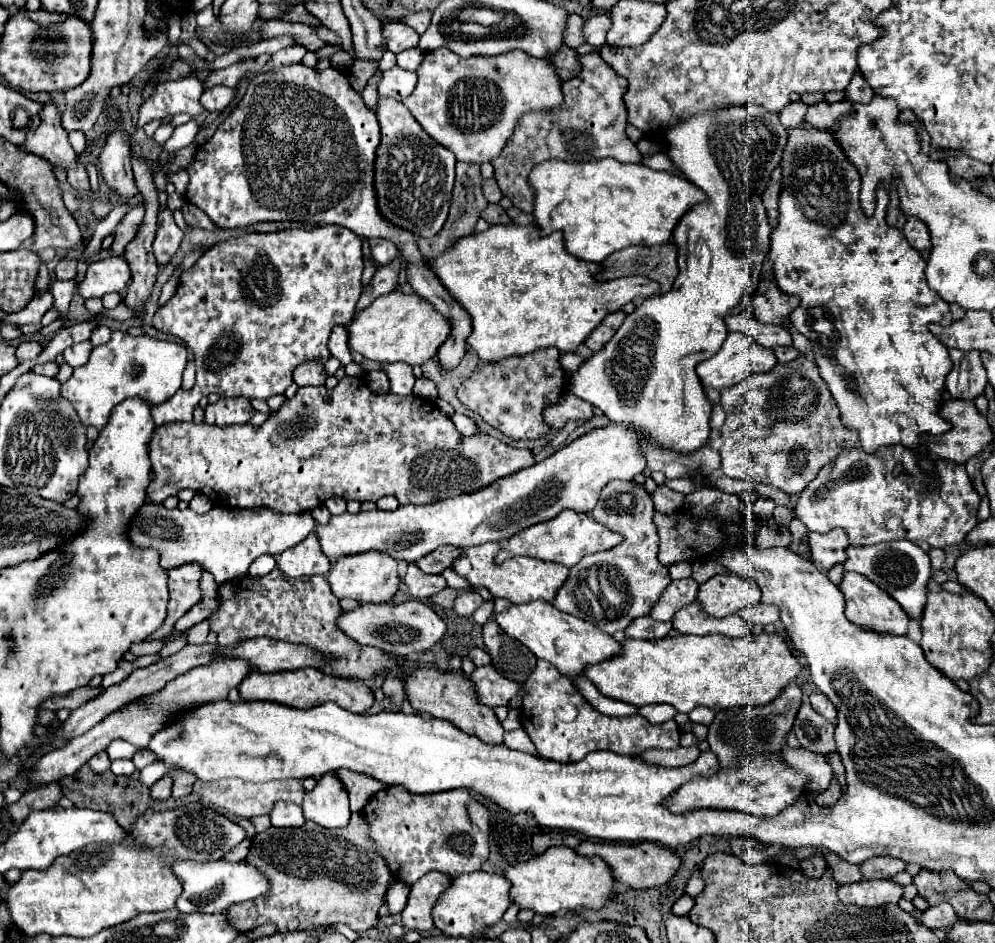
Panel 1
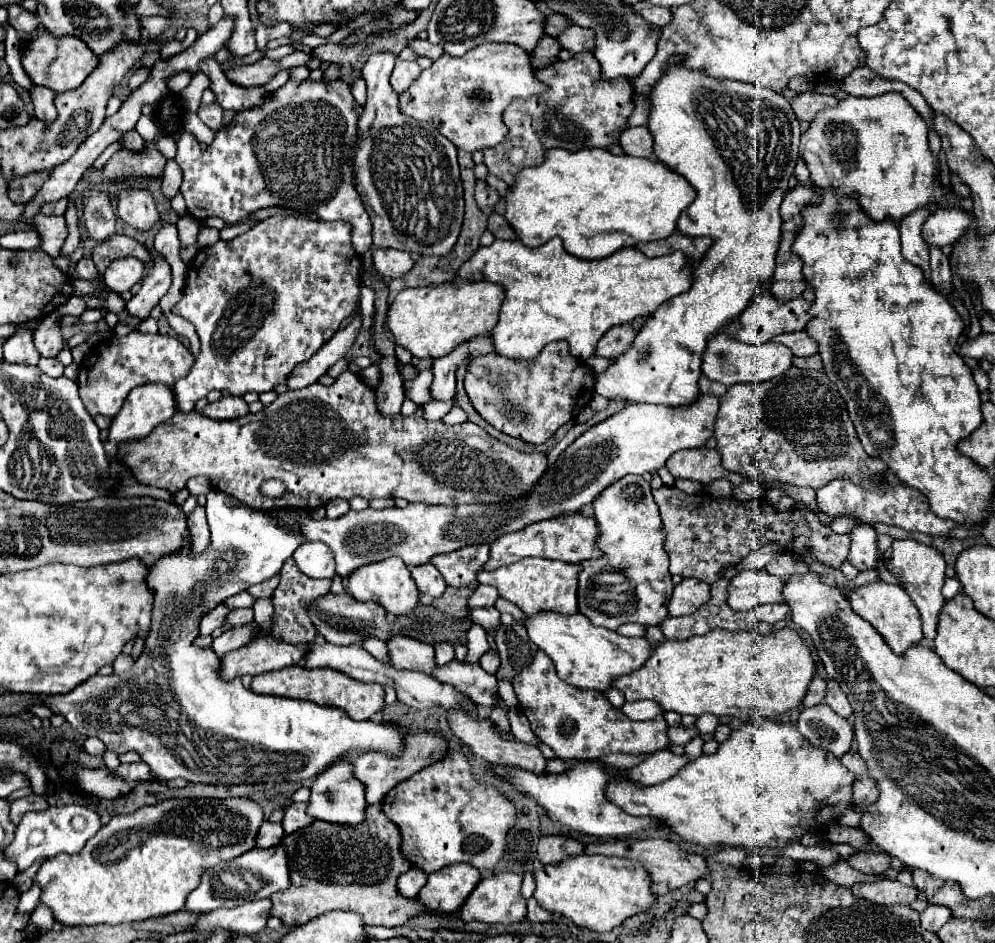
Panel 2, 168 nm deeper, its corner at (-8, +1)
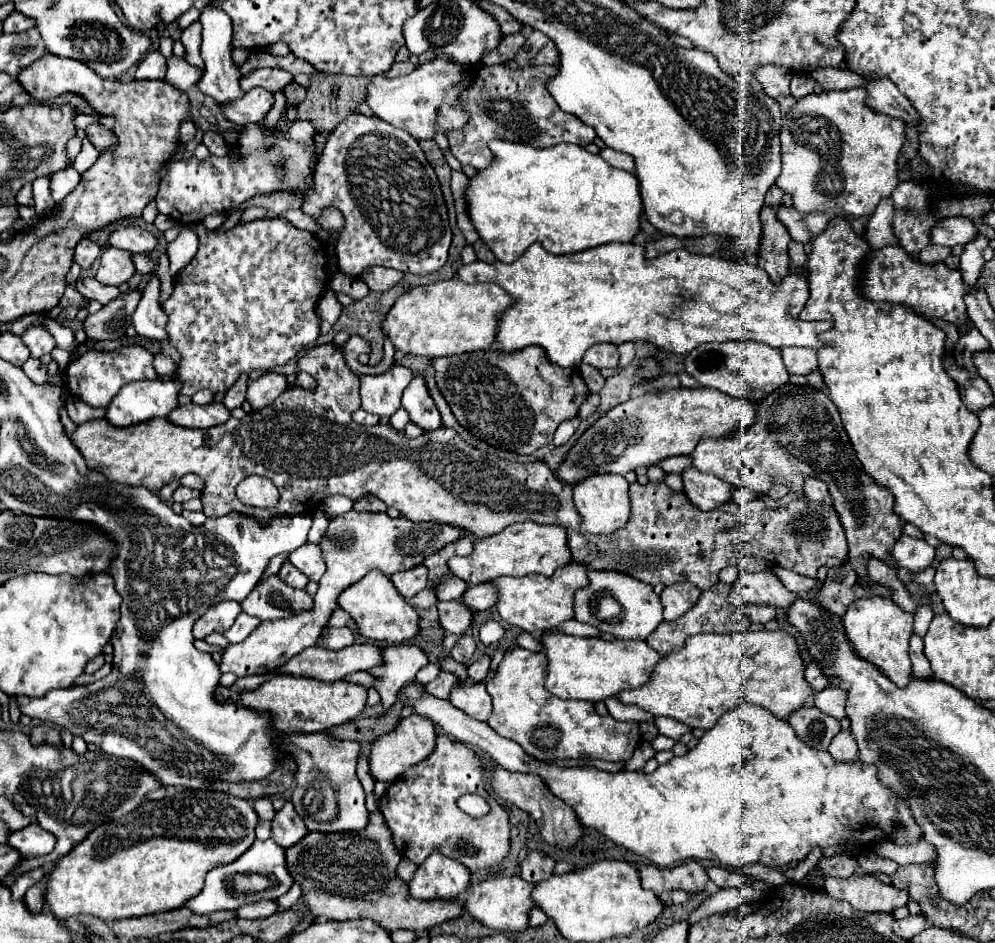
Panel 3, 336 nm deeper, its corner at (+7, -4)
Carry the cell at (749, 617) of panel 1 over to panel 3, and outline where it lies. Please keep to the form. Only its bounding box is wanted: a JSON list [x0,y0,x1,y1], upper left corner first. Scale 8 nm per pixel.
[747,604,775,624]

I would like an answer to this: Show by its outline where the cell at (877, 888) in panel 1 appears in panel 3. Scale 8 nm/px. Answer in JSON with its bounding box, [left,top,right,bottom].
[823,872,907,912]

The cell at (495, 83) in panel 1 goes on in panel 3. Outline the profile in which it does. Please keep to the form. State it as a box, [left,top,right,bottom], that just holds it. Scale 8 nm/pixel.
[365,56,471,140]

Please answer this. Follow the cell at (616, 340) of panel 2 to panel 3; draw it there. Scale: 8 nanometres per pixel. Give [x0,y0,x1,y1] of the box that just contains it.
[585,344,619,368]

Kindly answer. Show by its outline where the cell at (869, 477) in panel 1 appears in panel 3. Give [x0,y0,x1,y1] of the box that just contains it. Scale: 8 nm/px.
[803,476,829,502]

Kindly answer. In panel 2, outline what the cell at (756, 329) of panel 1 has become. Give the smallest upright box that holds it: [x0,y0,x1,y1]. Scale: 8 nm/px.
[772,331,818,357]

